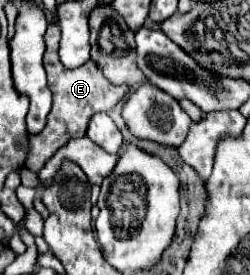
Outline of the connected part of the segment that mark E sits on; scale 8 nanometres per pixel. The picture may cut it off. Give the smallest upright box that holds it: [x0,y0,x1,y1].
[25,25,129,171]

